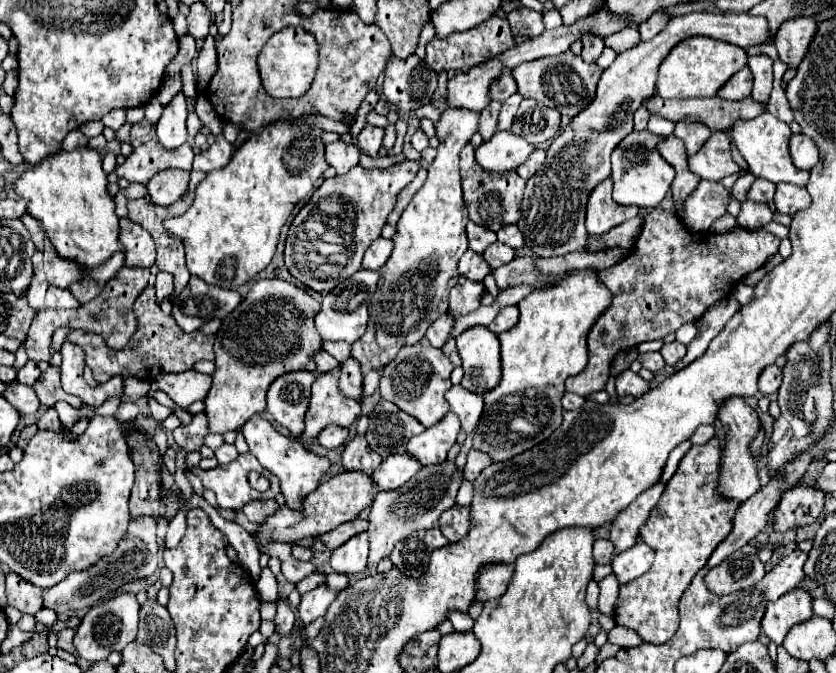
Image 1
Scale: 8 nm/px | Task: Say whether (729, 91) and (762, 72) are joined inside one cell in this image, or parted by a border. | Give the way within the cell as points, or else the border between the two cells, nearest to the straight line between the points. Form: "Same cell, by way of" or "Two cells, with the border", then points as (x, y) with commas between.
Two cells, with the border (747, 66), (751, 69), (753, 75), (753, 89), (751, 96)

